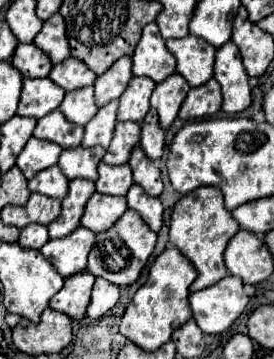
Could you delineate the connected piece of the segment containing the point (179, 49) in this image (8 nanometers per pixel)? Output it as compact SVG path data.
M199 37L167 39L167 49L177 59L177 73L181 73L191 87L199 87L213 77L215 47Z

